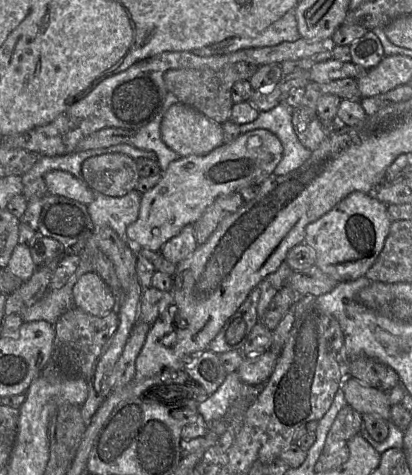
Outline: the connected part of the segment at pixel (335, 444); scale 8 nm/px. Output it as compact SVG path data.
M352 407L342 408L327 434L322 454L328 455L346 446L347 441L360 432L362 421L362 414Z

